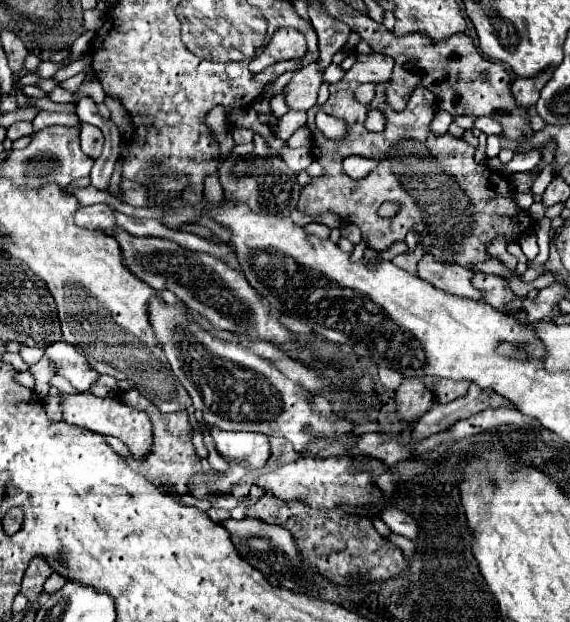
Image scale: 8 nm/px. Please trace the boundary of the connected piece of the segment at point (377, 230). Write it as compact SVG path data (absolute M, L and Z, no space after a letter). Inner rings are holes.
M376 52L366 56L358 54L356 64L346 72L346 80L330 86L330 110L326 110L326 114L346 122L346 140L354 142L356 138L362 138L364 142L370 142L370 146L380 144L376 154L370 154L370 158L380 162L378 168L356 182L342 172L342 160L320 158L318 162L326 168L326 176L314 178L310 186L302 188L298 210L314 218L324 212L342 216L344 222L356 224L362 230L362 236L370 242L372 250L382 252L390 248L396 240L404 240L406 232L414 228L424 242L424 252L430 252L440 260L456 262L486 274L508 274L508 268L502 262L488 256L486 244L500 234L518 240L524 230L534 226L532 218L516 208L508 180L474 162L474 148L468 142L450 134L438 138L430 134L428 126L436 112L436 98L428 94L428 90L416 90L404 112L394 112L384 106L384 86L388 84L386 80L392 74L392 66L394 62L388 56ZM364 82L376 84L376 96L370 104L354 100L354 88ZM372 108L386 114L386 128L378 134L364 128L364 120ZM504 186L508 186L504 190L506 194L500 196L500 188ZM388 200L400 202L402 206L392 220L378 216L380 204Z

